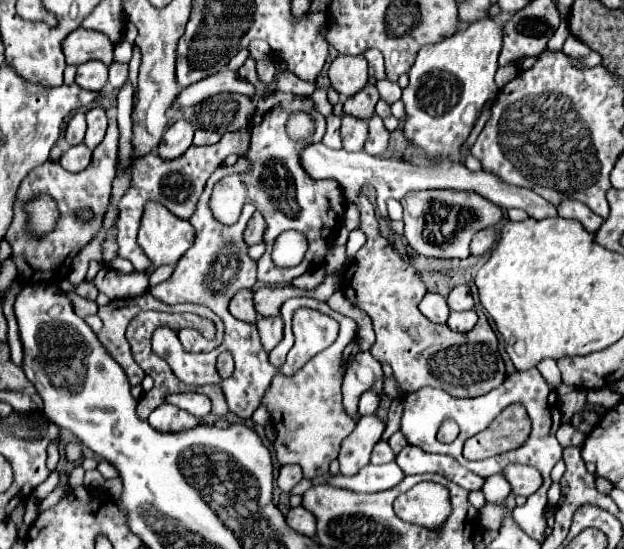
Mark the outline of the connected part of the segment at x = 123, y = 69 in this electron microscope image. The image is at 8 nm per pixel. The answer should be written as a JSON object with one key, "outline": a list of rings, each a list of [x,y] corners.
{"outline":[[[111,65],[109,67],[109,87],[121,89],[127,81],[127,65]]]}

